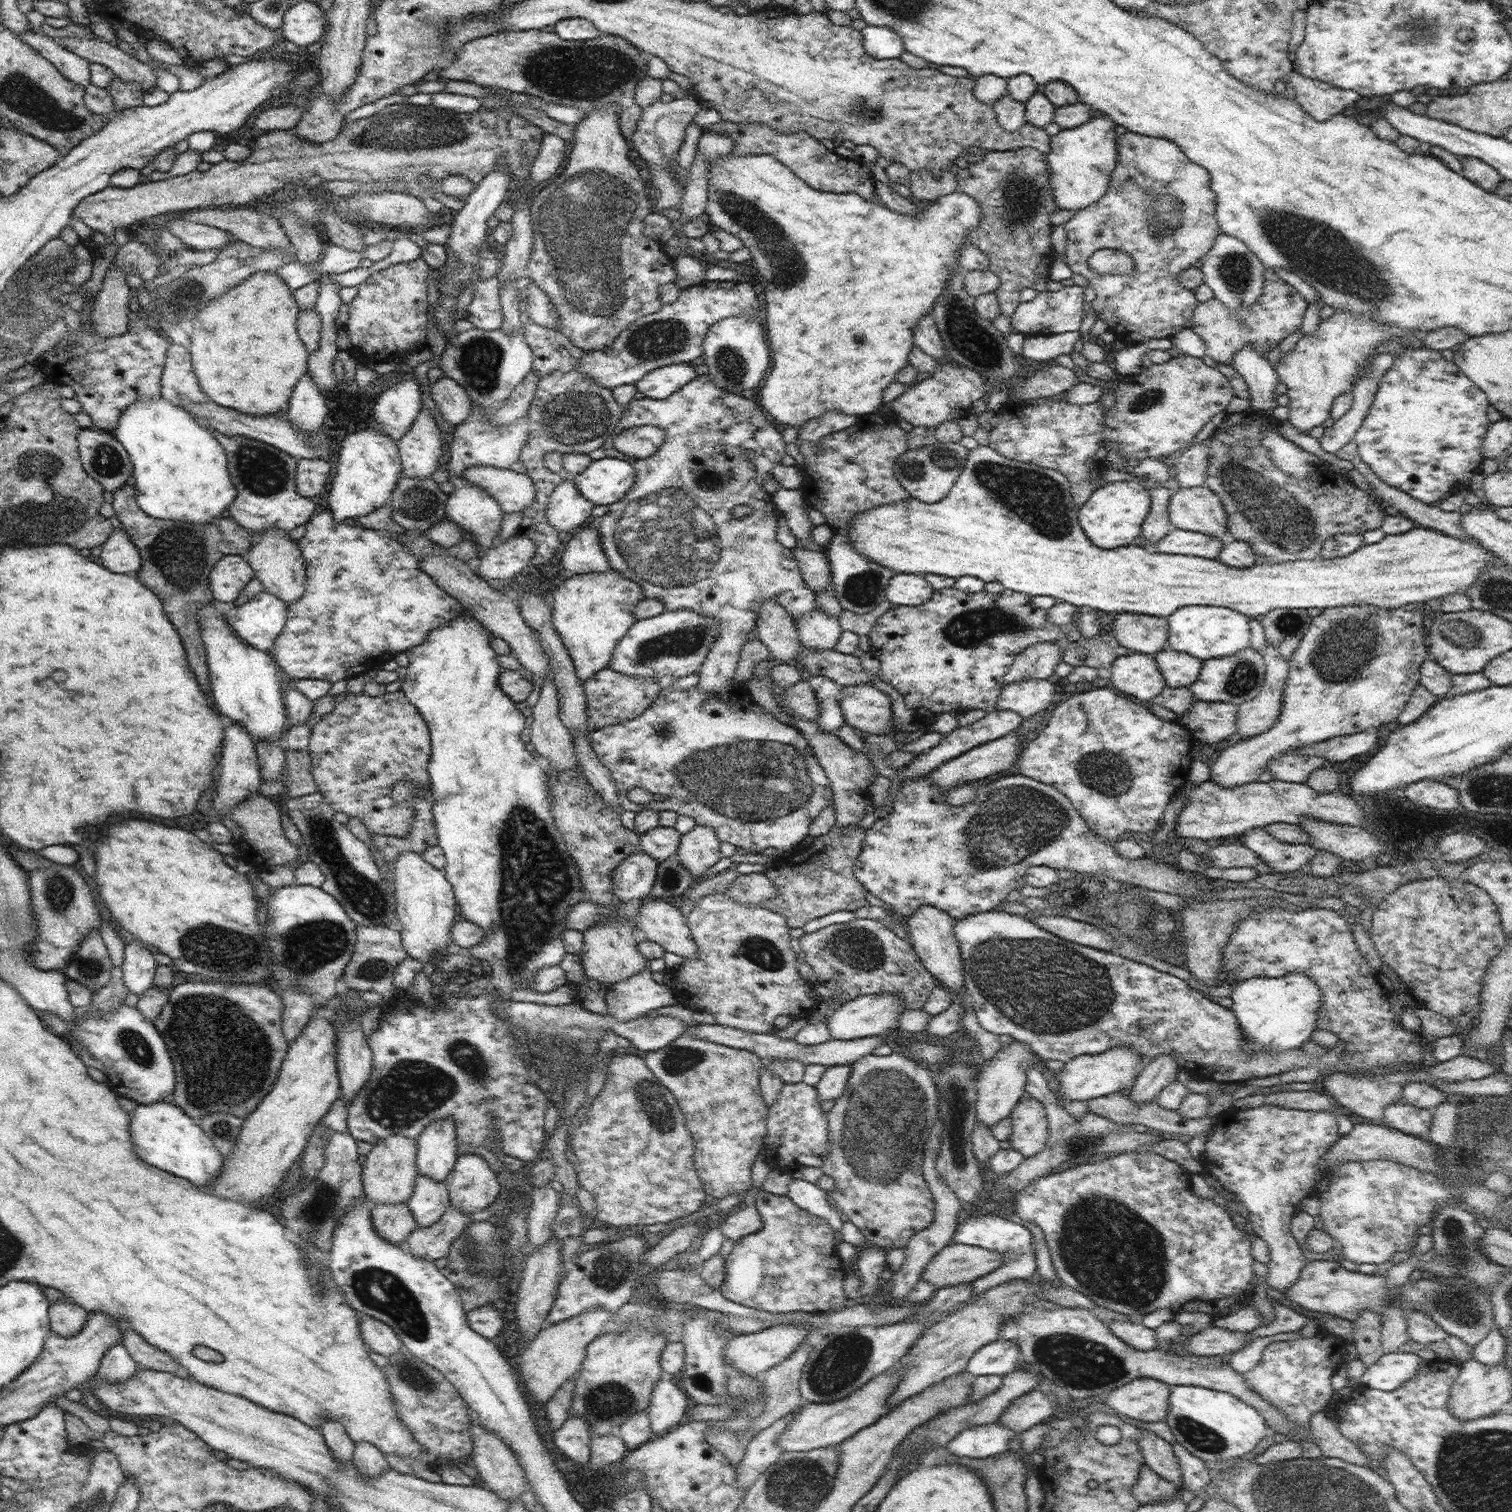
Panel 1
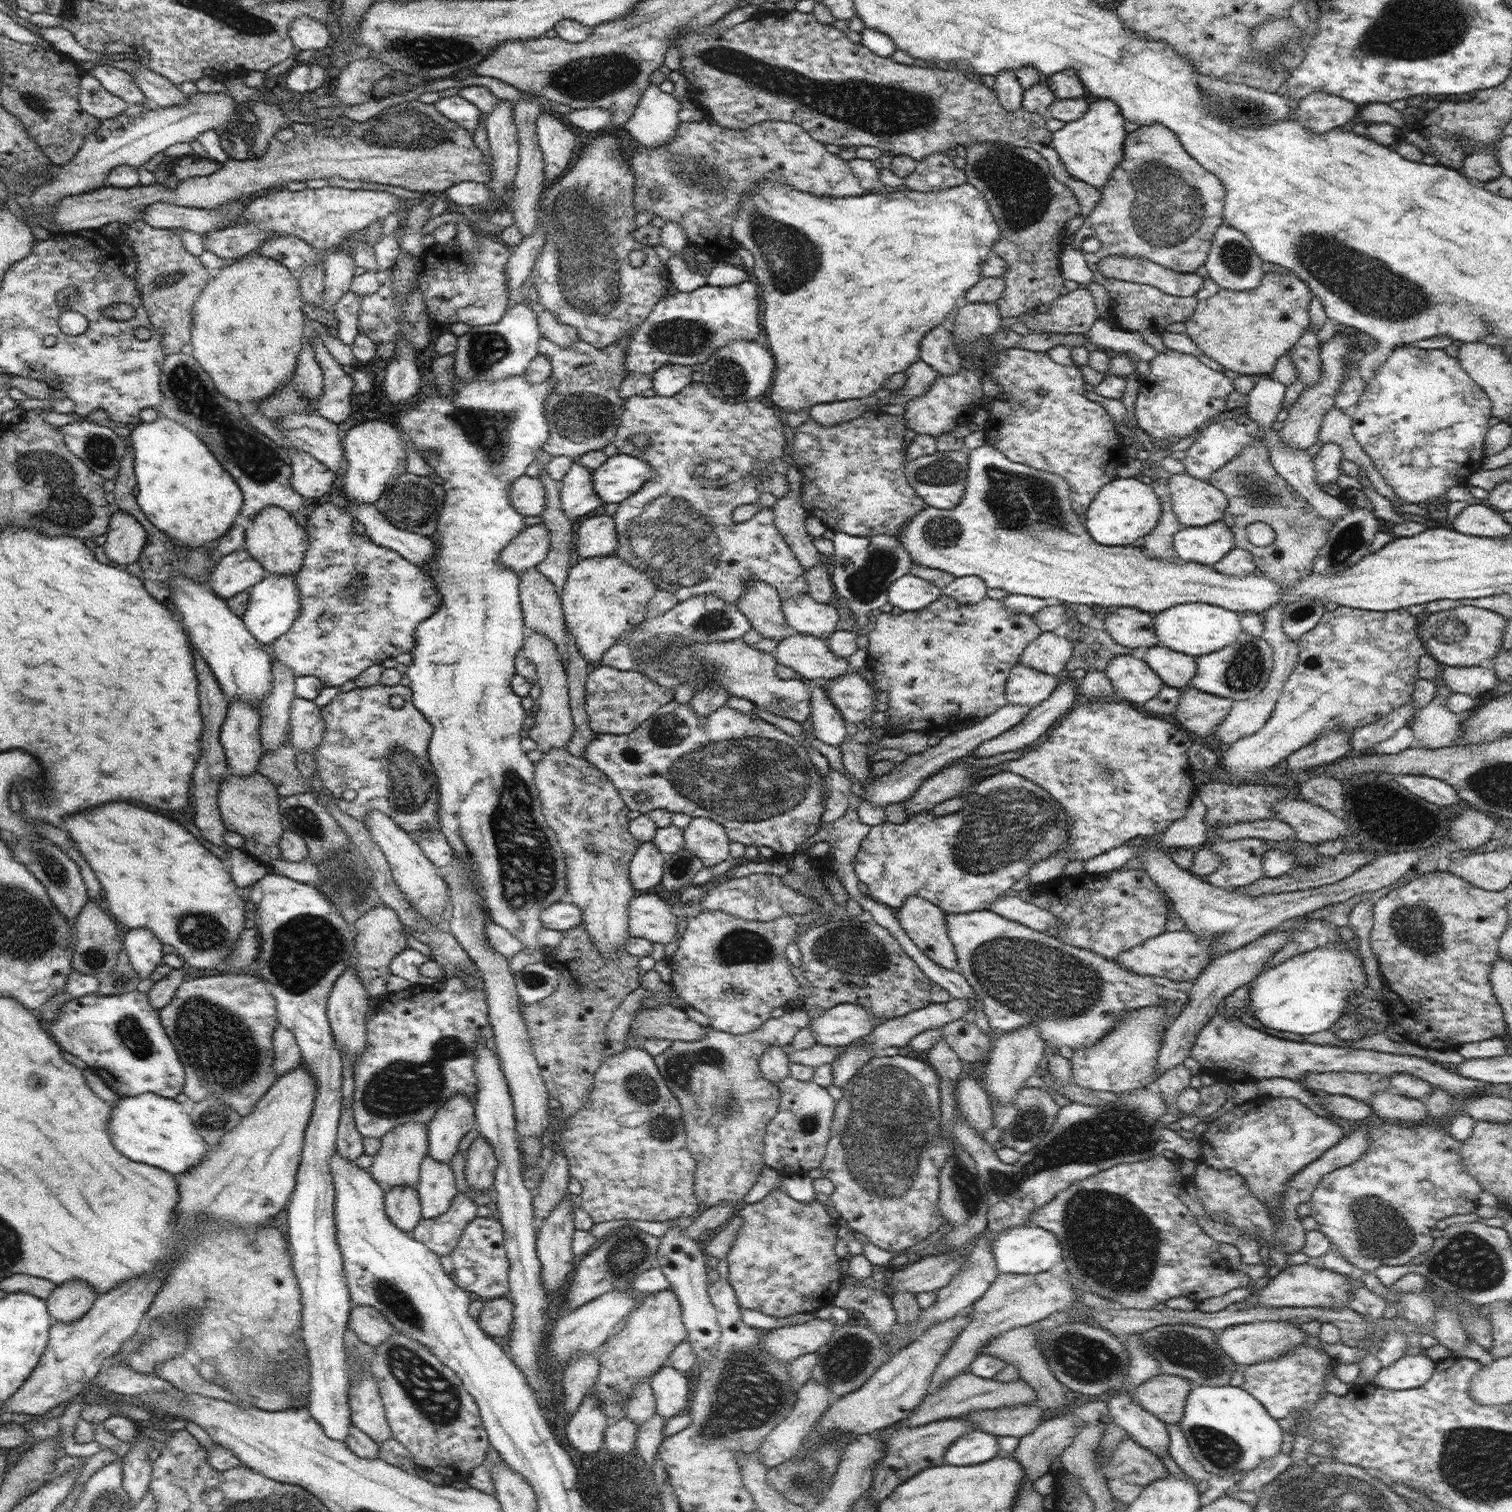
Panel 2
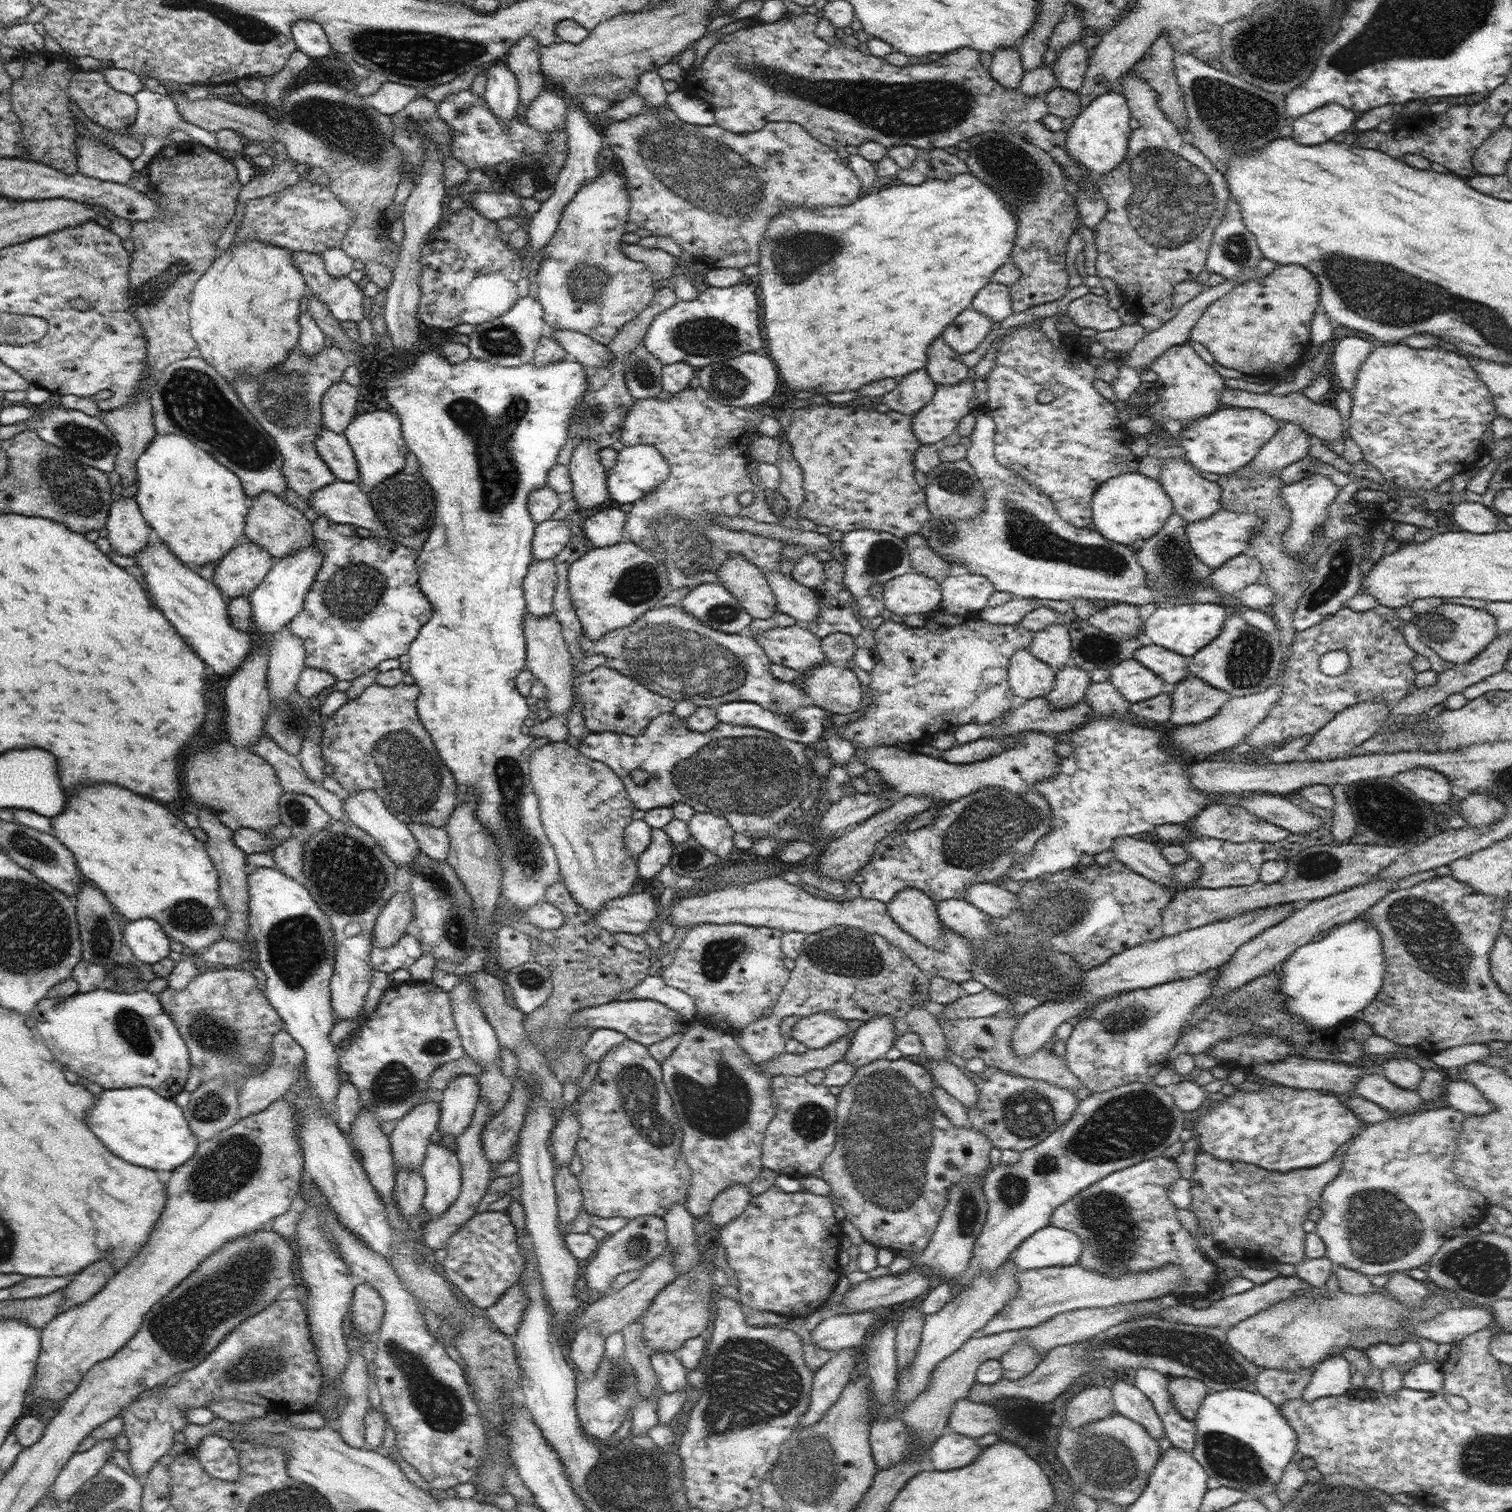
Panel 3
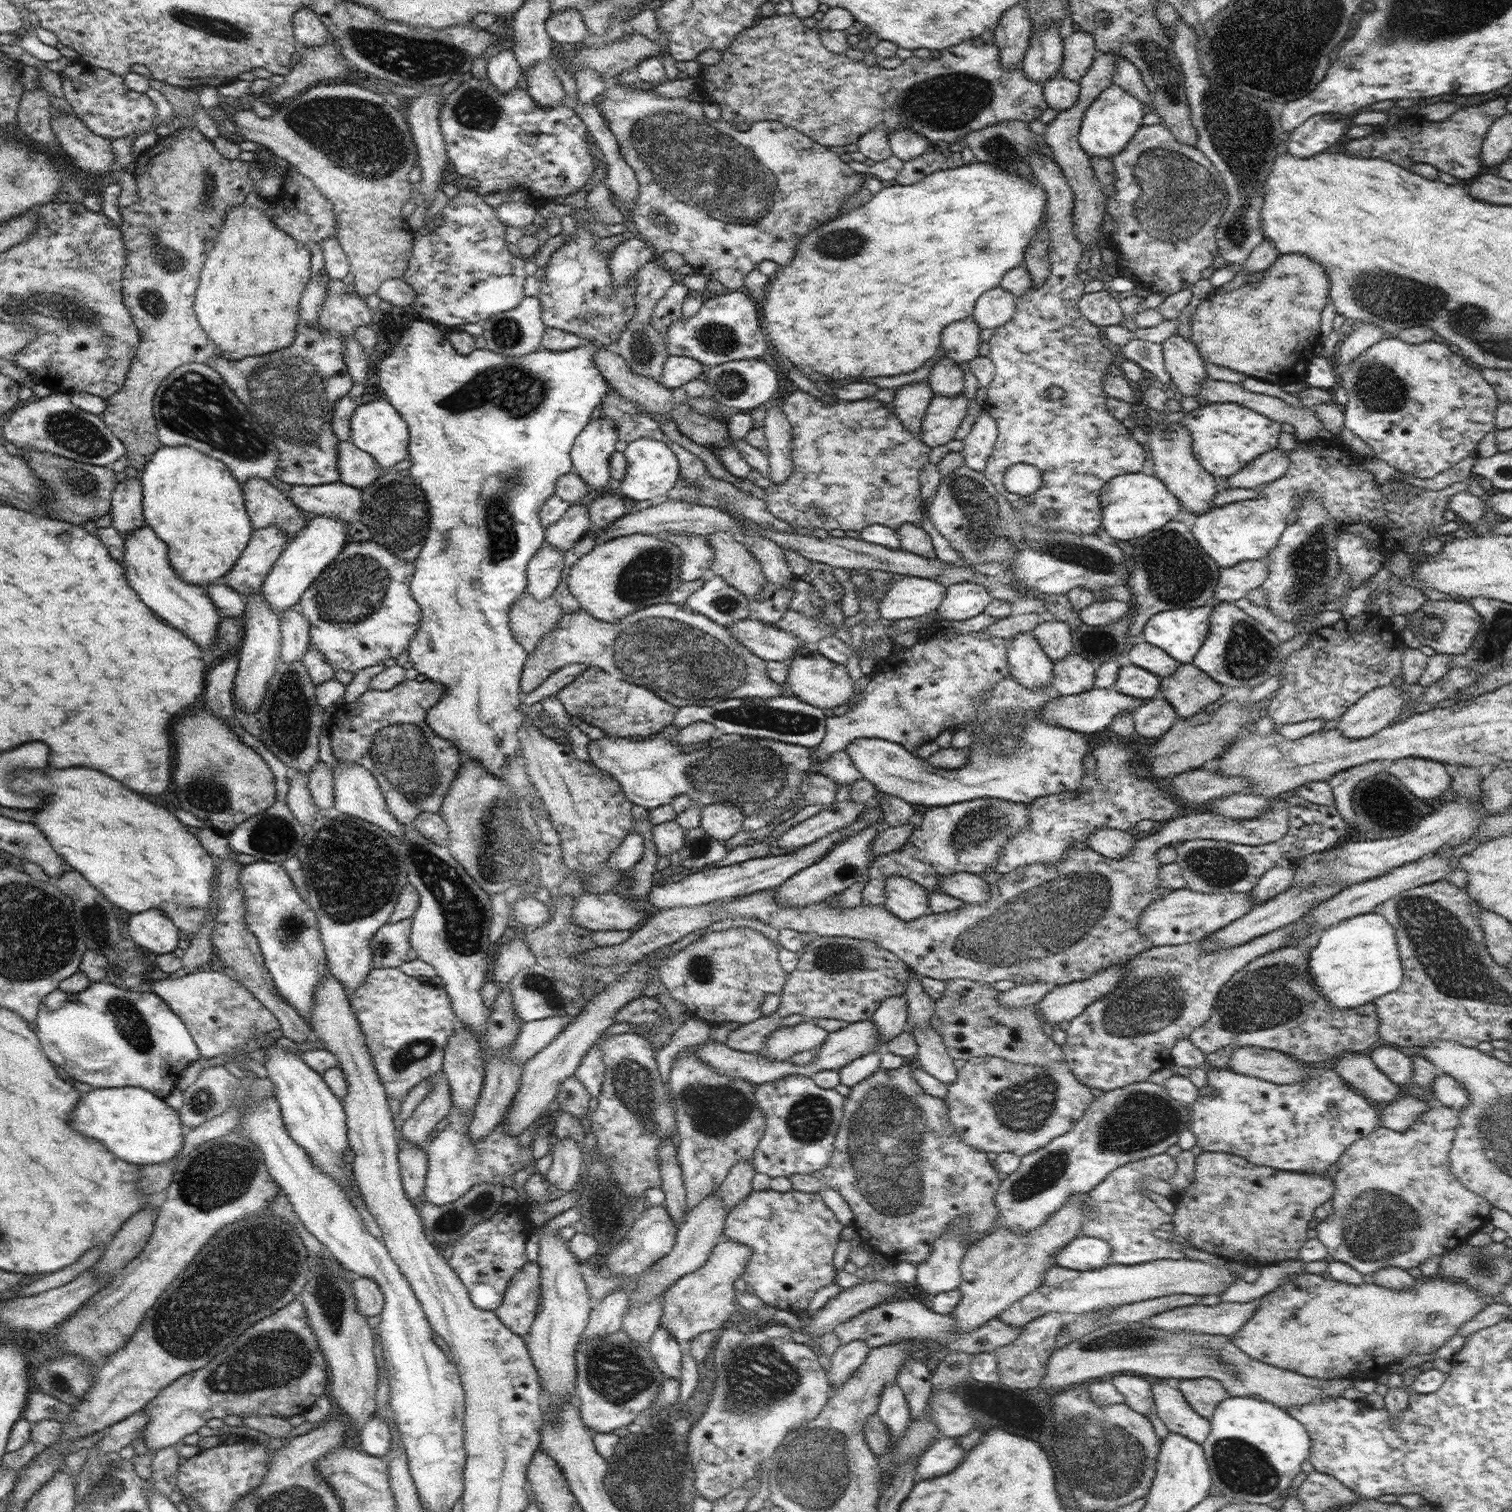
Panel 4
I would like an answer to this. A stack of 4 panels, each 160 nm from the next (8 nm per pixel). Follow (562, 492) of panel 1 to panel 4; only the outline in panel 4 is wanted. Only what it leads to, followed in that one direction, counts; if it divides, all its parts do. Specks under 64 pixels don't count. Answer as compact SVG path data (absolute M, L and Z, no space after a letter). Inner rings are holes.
M606 418L592 419L576 437L570 454L572 467L589 489L608 488L610 455L616 451L618 441L616 424Z

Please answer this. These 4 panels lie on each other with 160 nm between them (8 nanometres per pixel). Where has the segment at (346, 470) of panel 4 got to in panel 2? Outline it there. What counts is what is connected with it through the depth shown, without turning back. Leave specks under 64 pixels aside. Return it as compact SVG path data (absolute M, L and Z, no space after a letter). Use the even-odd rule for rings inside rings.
M246 408L246 419L257 430L260 430L264 436L270 437L272 442L276 442L278 446L286 449L288 452L292 450L304 450L310 456L325 464L330 470L335 473L340 470L340 466L345 468L345 463L342 461L344 458L344 450L342 442L340 442L341 432L335 423L322 417L317 412L314 413L291 413L284 415L282 419L270 420L266 419L259 408Z

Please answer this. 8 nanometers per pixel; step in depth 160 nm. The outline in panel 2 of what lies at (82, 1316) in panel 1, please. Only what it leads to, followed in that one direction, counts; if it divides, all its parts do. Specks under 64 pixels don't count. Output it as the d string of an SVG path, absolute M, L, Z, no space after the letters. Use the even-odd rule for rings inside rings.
M83 1280L63 1282L46 1299L52 1321L74 1322L86 1314L97 1299L97 1292Z

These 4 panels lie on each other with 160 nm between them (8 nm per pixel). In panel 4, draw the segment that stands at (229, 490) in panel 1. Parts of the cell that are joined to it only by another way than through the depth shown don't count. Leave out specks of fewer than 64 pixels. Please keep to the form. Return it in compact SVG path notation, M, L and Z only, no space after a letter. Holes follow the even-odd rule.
M190 446L158 448L144 465L140 477L143 492L143 515L160 540L168 546L168 559L172 568L188 584L208 587L223 579L234 568L253 533L248 516L242 485L236 481L221 460L209 458Z

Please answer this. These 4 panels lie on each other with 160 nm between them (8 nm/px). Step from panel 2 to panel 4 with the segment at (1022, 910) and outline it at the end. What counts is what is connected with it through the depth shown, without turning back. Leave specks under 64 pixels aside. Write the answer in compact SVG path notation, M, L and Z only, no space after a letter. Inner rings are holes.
M955 872L943 876L939 887L945 894L968 904L984 905L988 902L989 884L978 874Z

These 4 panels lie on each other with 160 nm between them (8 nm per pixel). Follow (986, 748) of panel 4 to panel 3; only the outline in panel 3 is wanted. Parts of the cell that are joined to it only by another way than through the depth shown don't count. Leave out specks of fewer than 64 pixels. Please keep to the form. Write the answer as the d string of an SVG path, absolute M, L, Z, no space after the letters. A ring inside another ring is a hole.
M1022 731L1015 745L1000 751L1000 754L967 766L953 765L943 759L900 749L896 745L864 747L856 750L856 754L868 769L873 768L880 773L881 782L887 788L894 790L896 795L919 794L919 796L933 798L934 802L942 800L947 804L987 786L999 786L1018 794L1024 794L1037 782L1055 778L1061 761L1061 756L1054 749L1058 744L1058 738L1053 734Z

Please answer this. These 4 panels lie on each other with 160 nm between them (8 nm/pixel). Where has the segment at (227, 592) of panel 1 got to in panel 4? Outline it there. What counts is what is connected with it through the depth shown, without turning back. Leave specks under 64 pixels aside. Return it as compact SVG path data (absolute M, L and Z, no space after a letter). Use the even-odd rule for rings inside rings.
M278 525L254 530L244 553L234 568L223 576L222 582L243 596L255 593L263 585L287 543L287 534Z

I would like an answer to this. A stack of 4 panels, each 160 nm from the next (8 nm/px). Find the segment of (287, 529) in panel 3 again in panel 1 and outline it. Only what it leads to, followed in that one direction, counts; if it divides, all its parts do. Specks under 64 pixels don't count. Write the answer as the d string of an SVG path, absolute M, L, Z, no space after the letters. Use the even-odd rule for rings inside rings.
M268 529L255 535L252 550L245 556L254 569L255 577L264 589L284 601L288 606L296 602L304 592L305 560L298 548L298 543L282 529Z

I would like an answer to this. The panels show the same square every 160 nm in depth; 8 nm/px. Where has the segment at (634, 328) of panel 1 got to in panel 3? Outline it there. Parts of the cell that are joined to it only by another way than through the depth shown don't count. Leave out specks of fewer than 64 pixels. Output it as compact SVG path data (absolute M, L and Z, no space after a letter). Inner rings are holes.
M745 282L724 288L709 286L692 301L678 301L668 310L661 312L650 325L643 338L646 348L660 359L663 365L685 362L693 367L703 367L712 363L736 358L747 352L756 352L764 346L760 335L760 318L758 318L758 298L752 285Z

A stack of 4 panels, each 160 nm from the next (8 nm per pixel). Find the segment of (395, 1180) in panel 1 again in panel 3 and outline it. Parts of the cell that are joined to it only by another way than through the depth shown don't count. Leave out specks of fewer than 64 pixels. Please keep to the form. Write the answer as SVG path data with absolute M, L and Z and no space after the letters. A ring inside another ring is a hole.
M430 1101L417 1104L408 1114L405 1114L395 1129L389 1134L393 1157L395 1158L394 1170L418 1170L424 1162L430 1136L439 1128L441 1121L441 1104Z

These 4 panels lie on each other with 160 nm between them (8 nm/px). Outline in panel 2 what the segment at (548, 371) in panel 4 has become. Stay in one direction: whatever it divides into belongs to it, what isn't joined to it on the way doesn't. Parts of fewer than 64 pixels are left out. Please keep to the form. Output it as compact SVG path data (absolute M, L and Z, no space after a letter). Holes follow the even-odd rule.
M524 375L509 376L505 379L491 381L476 377L471 381L461 381L455 378L453 388L455 393L449 397L444 396L440 391L436 391L437 386L433 383L426 393L426 398L417 403L404 406L400 409L400 424L404 433L410 436L411 444L416 448L418 453L424 457L435 472L435 475L442 477L444 484L442 487L445 491L444 508L441 510L437 520L437 537L435 538L436 556L427 562L427 572L437 586L437 592L441 596L442 604L438 610L432 614L429 619L423 620L415 630L415 645L411 650L412 664L407 666L407 675L410 679L409 688L412 690L413 705L426 717L426 720L432 725L433 731L431 741L429 742L429 757L432 762L435 775L437 776L439 790L439 815L440 831L448 839L450 846L453 848L454 858L460 859L463 863L473 868L473 883L480 891L482 898L482 908L488 912L490 921L504 930L508 930L514 938L522 942L522 951L529 954L547 954L552 948L542 945L538 941L538 934L544 930L542 925L542 912L567 898L567 876L564 851L560 848L555 832L549 827L545 816L543 815L542 803L539 797L537 786L535 785L534 769L535 763L528 758L527 752L522 749L520 740L522 736L522 726L529 712L522 707L521 698L512 692L511 682L517 672L515 669L515 656L524 642L524 621L523 610L520 604L519 579L515 570L500 566L498 557L502 550L508 547L509 542L525 529L524 516L521 515L513 506L508 495L510 495L510 485L520 479L522 474L526 473L526 468L538 458L542 445L550 438L548 432L548 422L546 422L545 402L549 399L553 388L557 386L552 376L546 378L538 384L531 383Z

